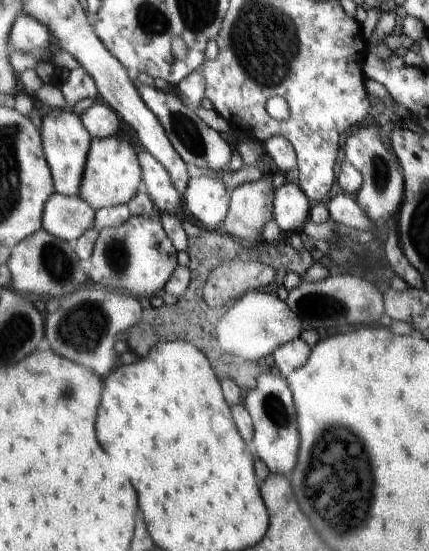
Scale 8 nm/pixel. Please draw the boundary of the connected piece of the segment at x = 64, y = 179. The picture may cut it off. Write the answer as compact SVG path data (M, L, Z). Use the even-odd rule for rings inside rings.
M53 110L47 116L42 117L42 121L40 136L44 156L52 173L54 188L57 193L77 196L92 137L85 130L80 117L72 111Z

